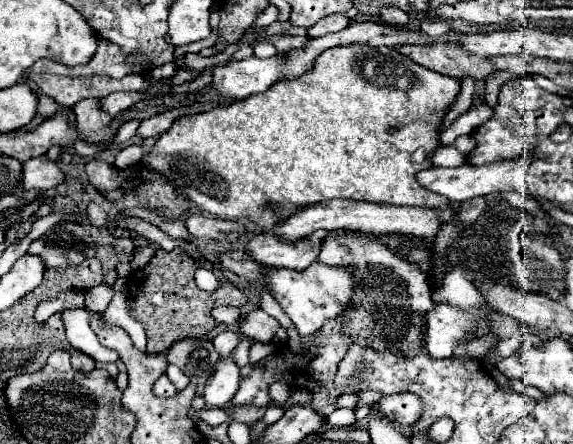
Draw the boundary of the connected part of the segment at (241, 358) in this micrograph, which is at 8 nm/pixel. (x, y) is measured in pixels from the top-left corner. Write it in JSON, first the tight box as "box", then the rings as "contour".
{"box":[231,338,251,368],"contour":[[[243,338],[241,340],[241,344],[233,350],[233,354],[231,354],[231,358],[235,360],[235,364],[239,366],[239,368],[243,368],[243,366],[251,366],[251,362],[249,362],[249,356],[247,356],[247,352],[249,352],[249,346],[251,346],[251,340],[247,340],[247,338]]]}

